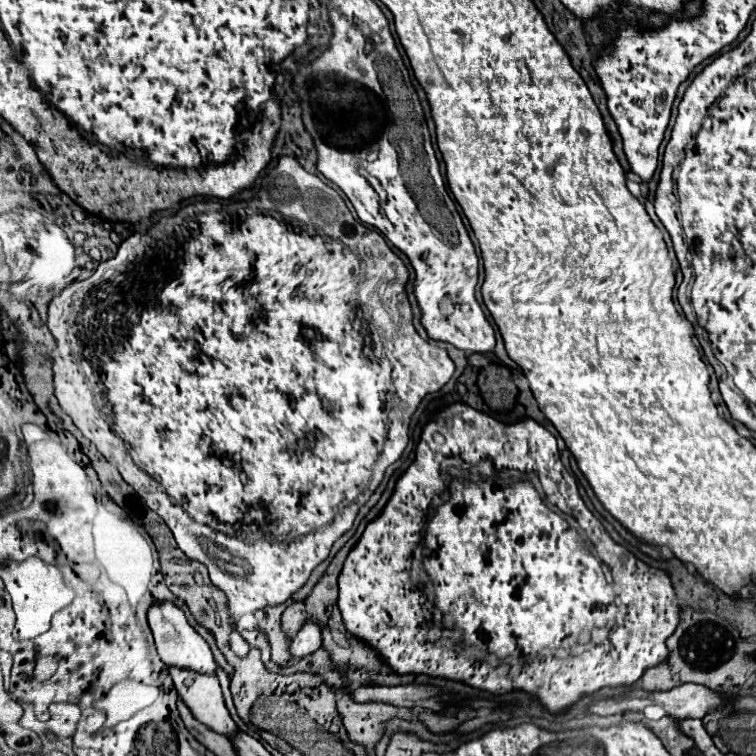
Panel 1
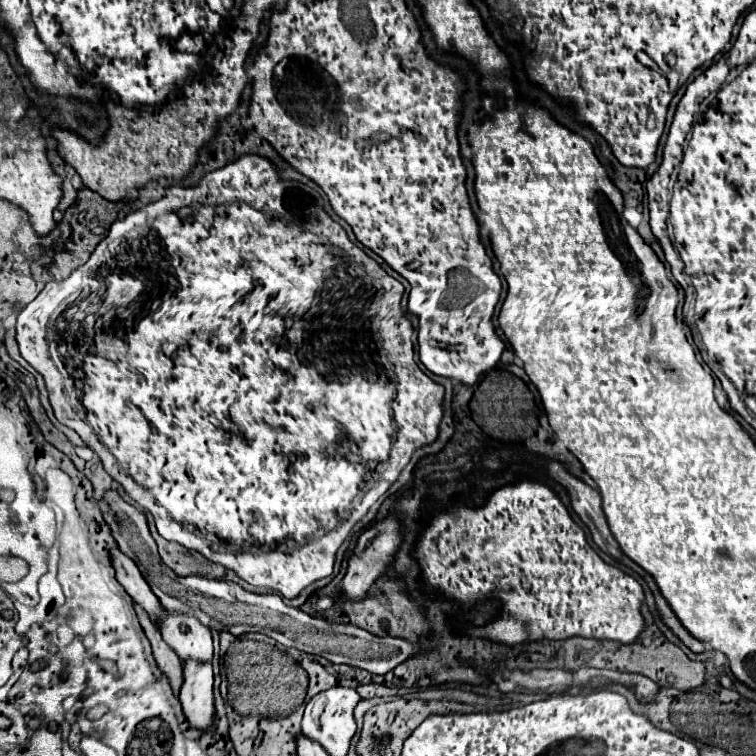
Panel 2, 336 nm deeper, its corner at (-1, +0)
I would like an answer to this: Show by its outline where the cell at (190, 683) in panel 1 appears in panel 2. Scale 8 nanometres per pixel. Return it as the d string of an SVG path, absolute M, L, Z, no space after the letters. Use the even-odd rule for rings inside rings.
M167 612L159 626L163 640L183 662L213 662L213 638L209 628L199 624L199 620L181 616L179 612Z

